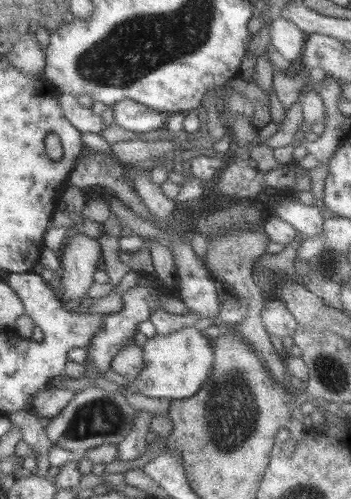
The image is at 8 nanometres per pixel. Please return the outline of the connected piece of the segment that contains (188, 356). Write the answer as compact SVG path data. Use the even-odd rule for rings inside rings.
M187 327L168 335L157 335L144 345L145 368L140 378L131 380L112 368L105 376L120 389L131 393L143 393L157 398L188 399L195 396L208 382L217 356L214 340L205 331Z

